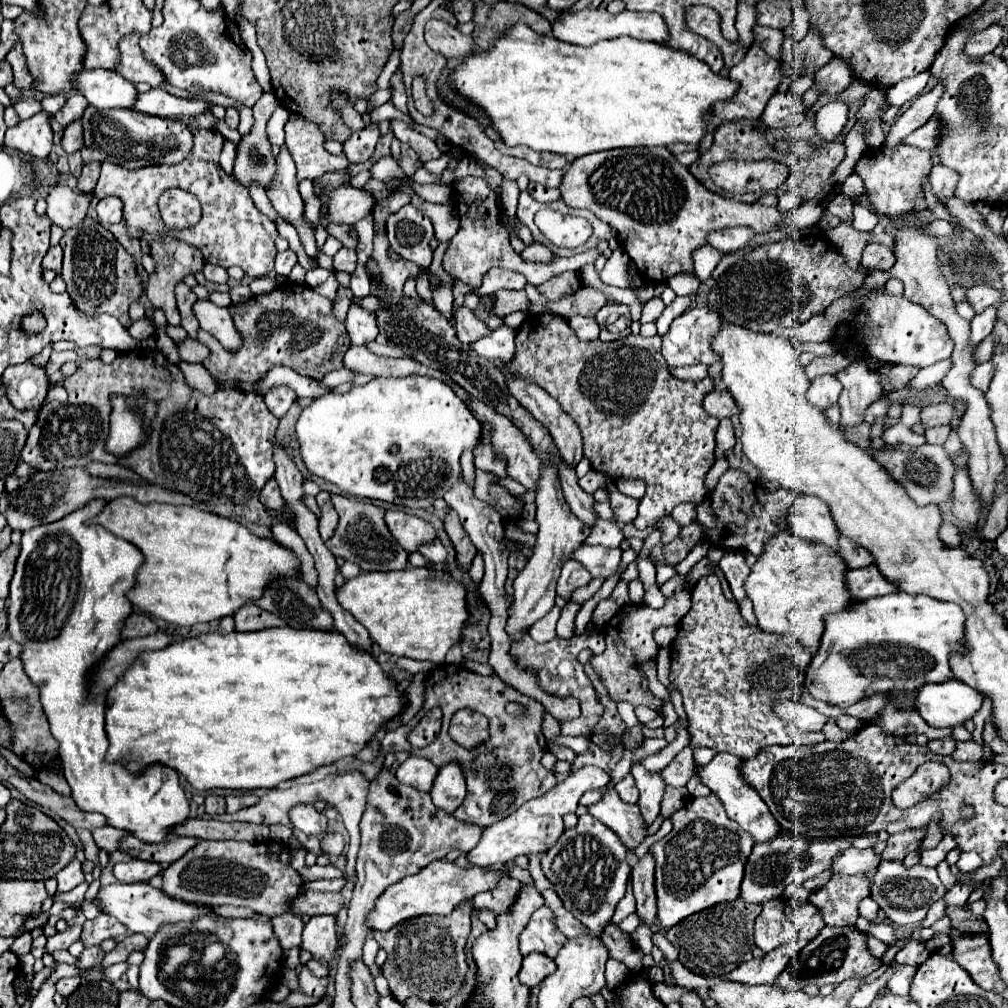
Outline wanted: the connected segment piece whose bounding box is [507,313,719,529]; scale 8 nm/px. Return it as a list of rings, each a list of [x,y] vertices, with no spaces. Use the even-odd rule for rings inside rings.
[[[541,313],[541,315],[529,315],[521,327],[517,329],[517,337],[515,337],[515,357],[511,361],[511,365],[507,367],[511,373],[519,373],[519,375],[525,375],[529,379],[533,379],[535,383],[539,383],[551,397],[555,397],[561,407],[573,417],[573,421],[579,425],[581,429],[581,435],[583,435],[583,453],[585,457],[591,461],[593,469],[595,471],[601,471],[613,479],[621,479],[621,477],[641,477],[645,483],[647,483],[647,493],[645,497],[641,499],[639,503],[639,515],[637,519],[633,521],[633,525],[637,529],[655,529],[659,519],[671,515],[673,507],[681,505],[681,503],[701,503],[705,499],[705,475],[707,471],[713,467],[715,463],[715,433],[717,433],[717,427],[719,427],[719,421],[715,417],[709,417],[705,415],[705,411],[701,411],[701,399],[703,395],[707,395],[711,389],[713,389],[713,383],[711,383],[711,377],[705,377],[703,381],[681,381],[677,377],[671,375],[669,371],[669,365],[665,365],[665,359],[663,359],[663,353],[661,353],[661,337],[655,335],[655,337],[641,337],[641,335],[635,335],[635,345],[629,345],[629,341],[625,339],[617,339],[617,341],[611,341],[611,343],[605,343],[601,339],[595,339],[595,341],[581,341],[577,339],[575,331],[569,327],[567,319],[561,319],[559,315],[551,315],[551,313]]]

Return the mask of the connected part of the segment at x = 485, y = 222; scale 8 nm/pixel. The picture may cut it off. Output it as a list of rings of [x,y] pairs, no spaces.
[[[469,175],[469,177],[463,177],[453,183],[453,203],[455,203],[455,211],[457,211],[461,223],[459,223],[457,235],[449,241],[449,247],[443,257],[443,269],[453,279],[465,281],[467,285],[479,289],[483,275],[491,267],[505,267],[505,269],[511,269],[511,271],[525,275],[527,283],[541,285],[547,279],[551,279],[553,275],[559,275],[563,271],[569,271],[569,269],[579,271],[583,265],[595,263],[595,259],[599,257],[597,249],[587,249],[587,251],[577,253],[573,257],[555,257],[549,263],[529,265],[529,263],[521,261],[509,243],[509,233],[501,221],[501,207],[499,207],[497,199],[499,199],[497,193],[487,185],[485,179],[477,179],[477,177]]]

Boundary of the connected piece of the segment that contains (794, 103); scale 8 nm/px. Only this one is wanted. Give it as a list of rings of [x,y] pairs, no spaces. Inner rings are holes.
[[[777,91],[763,115],[761,115],[761,121],[767,125],[767,127],[795,127],[795,125],[801,125],[807,117],[807,107],[805,103],[795,97],[791,91]]]

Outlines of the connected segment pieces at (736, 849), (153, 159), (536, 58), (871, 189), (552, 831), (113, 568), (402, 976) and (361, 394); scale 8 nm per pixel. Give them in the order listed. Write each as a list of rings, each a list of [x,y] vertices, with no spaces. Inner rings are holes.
[[[715,793],[707,797],[689,797],[685,805],[671,815],[673,831],[665,835],[661,841],[651,845],[651,855],[655,857],[655,883],[657,883],[657,919],[663,929],[669,929],[677,925],[681,919],[703,911],[707,907],[713,907],[723,901],[735,901],[741,893],[741,881],[745,873],[745,863],[753,849],[753,837],[739,829],[737,823],[733,823]]]
[[[87,105],[83,117],[85,145],[81,149],[83,163],[87,161],[111,161],[125,169],[141,169],[147,165],[177,165],[193,149],[193,131],[179,119],[165,119],[131,109],[97,109]]]
[[[517,23],[507,37],[499,39],[495,43],[495,47],[487,53],[477,51],[475,55],[471,55],[461,67],[457,67],[451,75],[449,75],[451,85],[463,93],[465,97],[469,97],[475,105],[479,105],[489,117],[491,117],[491,125],[501,133],[505,145],[513,147],[513,145],[527,145],[535,151],[551,151],[551,153],[561,153],[565,157],[581,157],[581,155],[589,155],[589,153],[597,153],[597,151],[607,151],[607,149],[617,149],[617,147],[655,147],[655,145],[675,145],[679,141],[683,143],[695,143],[699,145],[705,139],[707,133],[707,123],[705,117],[711,115],[713,105],[717,101],[731,101],[737,93],[737,83],[731,81],[729,77],[723,77],[719,73],[713,73],[711,67],[705,61],[699,61],[697,57],[681,51],[681,49],[673,49],[661,43],[649,43],[649,41],[639,41],[639,39],[611,39],[605,43],[595,43],[591,47],[581,47],[581,45],[571,45],[571,43],[563,43],[559,39],[555,39],[553,35],[537,35],[535,31],[531,31],[527,25]]]
[[[901,143],[897,147],[879,147],[867,151],[863,159],[857,161],[855,173],[859,173],[859,177],[863,179],[869,201],[877,213],[883,213],[887,217],[899,217],[913,209],[921,209],[925,213],[925,221],[931,223],[935,217],[929,213],[921,191],[921,181],[931,173],[931,167],[933,167],[931,151]]]
[[[585,765],[577,771],[571,771],[563,781],[559,781],[545,795],[531,799],[529,803],[521,805],[513,815],[489,825],[485,829],[481,843],[473,851],[467,853],[469,861],[475,865],[481,865],[481,867],[489,867],[495,863],[509,863],[519,855],[533,855],[533,853],[545,855],[563,833],[563,815],[573,813],[577,809],[577,803],[585,791],[601,789],[609,781],[611,781],[609,775],[595,765]]]
[[[93,499],[85,507],[73,511],[71,515],[65,515],[63,519],[55,523],[47,523],[47,525],[39,525],[29,531],[23,531],[21,553],[15,565],[15,575],[11,579],[11,593],[7,597],[7,617],[9,617],[7,631],[11,639],[15,639],[23,647],[19,659],[23,661],[23,667],[29,679],[39,687],[39,693],[41,693],[39,699],[49,719],[51,733],[59,741],[59,757],[63,763],[63,775],[73,791],[71,795],[75,803],[83,807],[85,811],[103,813],[109,825],[127,829],[141,841],[159,843],[167,839],[169,827],[189,817],[189,801],[185,797],[185,791],[179,785],[179,775],[175,769],[165,767],[161,763],[151,763],[147,767],[141,767],[139,773],[131,773],[119,761],[117,763],[105,761],[105,753],[109,747],[107,733],[105,733],[105,703],[97,703],[95,699],[89,697],[87,681],[89,681],[93,667],[97,667],[97,663],[101,663],[105,655],[117,643],[123,641],[121,627],[125,627],[125,619],[129,619],[129,615],[133,613],[133,605],[127,599],[127,593],[133,589],[137,581],[137,571],[145,563],[143,553],[133,543],[111,535],[101,525],[85,525],[105,505],[107,505],[105,499]],[[69,537],[71,541],[75,541],[79,549],[77,571],[73,571],[73,575],[71,575],[71,551],[73,551],[71,545],[73,543],[69,541]]]
[[[463,903],[455,907],[453,913],[445,917],[429,917],[421,915],[415,919],[407,919],[395,925],[389,931],[373,931],[377,943],[387,951],[387,961],[383,963],[383,975],[389,981],[391,993],[399,1003],[405,1003],[409,997],[425,999],[433,1005],[453,999],[469,971],[465,959],[465,945],[471,933],[471,907]]]
[[[411,375],[405,379],[371,379],[367,385],[353,387],[345,395],[323,395],[303,409],[295,431],[303,461],[313,475],[339,485],[355,497],[427,509],[457,483],[461,477],[461,455],[465,449],[473,451],[481,443],[483,427],[447,383],[427,375]]]

